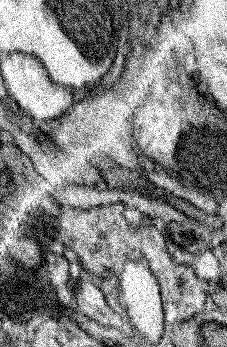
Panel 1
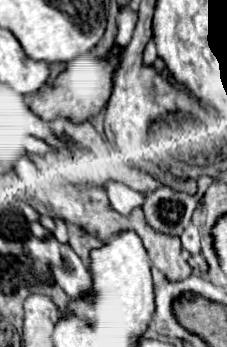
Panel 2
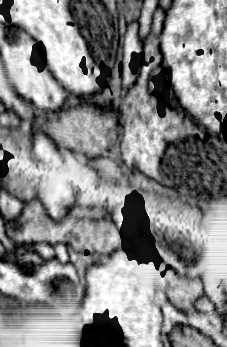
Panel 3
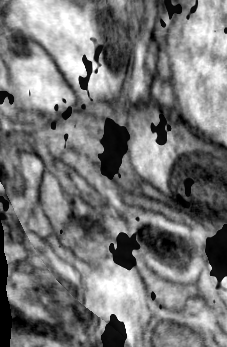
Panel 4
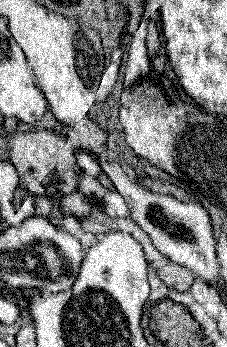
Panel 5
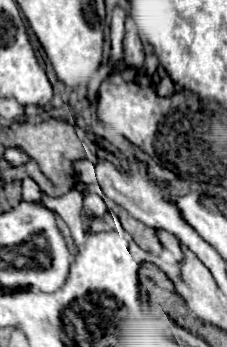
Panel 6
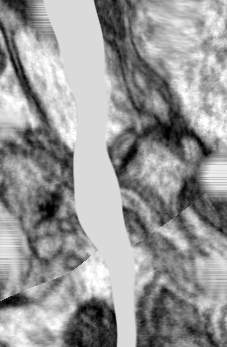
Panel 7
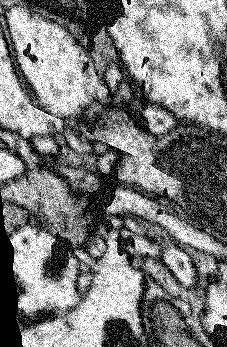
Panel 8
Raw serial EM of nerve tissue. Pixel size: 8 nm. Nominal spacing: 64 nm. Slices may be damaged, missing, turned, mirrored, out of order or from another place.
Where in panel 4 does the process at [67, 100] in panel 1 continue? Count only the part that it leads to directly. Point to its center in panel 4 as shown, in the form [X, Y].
[36, 85]

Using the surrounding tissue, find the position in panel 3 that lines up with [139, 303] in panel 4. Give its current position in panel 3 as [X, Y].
[146, 294]

